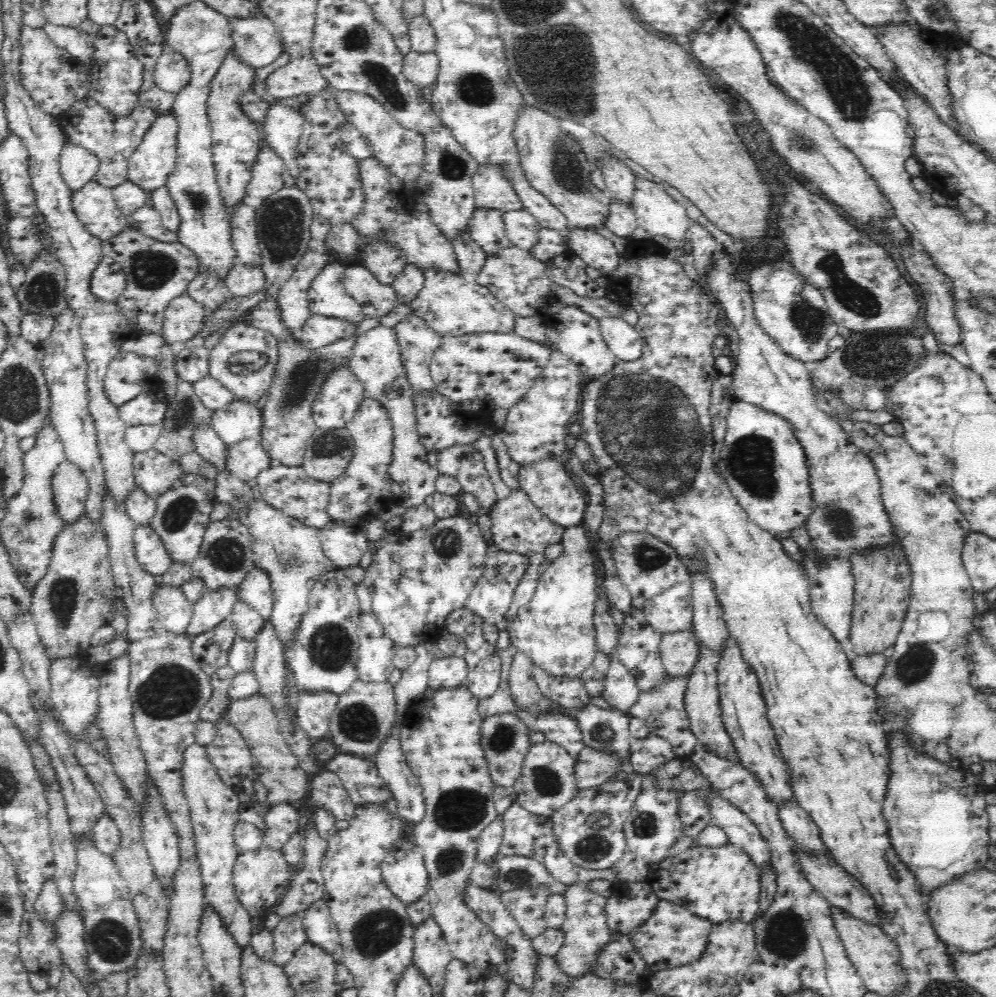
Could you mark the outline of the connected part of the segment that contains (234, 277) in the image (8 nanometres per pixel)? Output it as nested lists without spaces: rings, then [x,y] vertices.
[[[237,261],[224,281],[233,297],[246,297],[262,292],[265,274],[260,264],[244,264]]]

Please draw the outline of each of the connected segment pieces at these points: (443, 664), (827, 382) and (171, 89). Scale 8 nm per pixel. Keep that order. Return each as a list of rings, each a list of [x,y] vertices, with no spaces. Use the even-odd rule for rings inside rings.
[[[438,656],[429,666],[429,688],[450,688],[465,682],[468,665],[464,656]]]
[[[864,330],[853,332],[844,344],[824,360],[807,363],[808,376],[816,391],[816,399],[829,402],[836,395],[852,410],[884,410],[891,386],[907,380],[926,354],[922,337],[907,330]]]
[[[167,44],[164,46],[153,74],[156,85],[162,91],[175,94],[175,96],[178,96],[192,80],[188,60]]]

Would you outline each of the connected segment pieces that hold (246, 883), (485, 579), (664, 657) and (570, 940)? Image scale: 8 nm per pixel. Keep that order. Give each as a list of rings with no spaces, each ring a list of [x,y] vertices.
[[[260,846],[256,850],[238,852],[238,858],[233,866],[233,885],[236,896],[252,918],[268,914],[283,897],[292,874],[288,861],[281,851]]]
[[[490,547],[488,549],[488,559],[485,560],[485,572],[477,580],[475,587],[469,594],[465,607],[481,616],[485,623],[496,626],[499,630],[507,629],[509,625],[506,621],[506,612],[510,608],[514,590],[527,567],[528,558],[521,554],[508,553],[497,547]]]
[[[691,630],[665,633],[661,636],[660,660],[671,676],[686,676],[698,658],[700,647]]]
[[[586,883],[571,884],[563,895],[567,904],[565,921],[560,928],[564,933],[564,944],[552,959],[556,961],[558,969],[572,979],[593,973],[597,958],[608,944],[613,932],[607,925],[605,897],[592,892]]]

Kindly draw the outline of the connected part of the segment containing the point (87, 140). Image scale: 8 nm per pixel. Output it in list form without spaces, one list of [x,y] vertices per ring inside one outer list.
[[[88,96],[78,100],[56,116],[59,121],[64,142],[67,145],[78,145],[93,153],[99,161],[99,169],[94,180],[111,189],[128,181],[129,160],[140,146],[146,130],[156,120],[157,112],[144,105],[132,106],[128,116],[116,116],[111,110],[104,108],[99,102]]]

